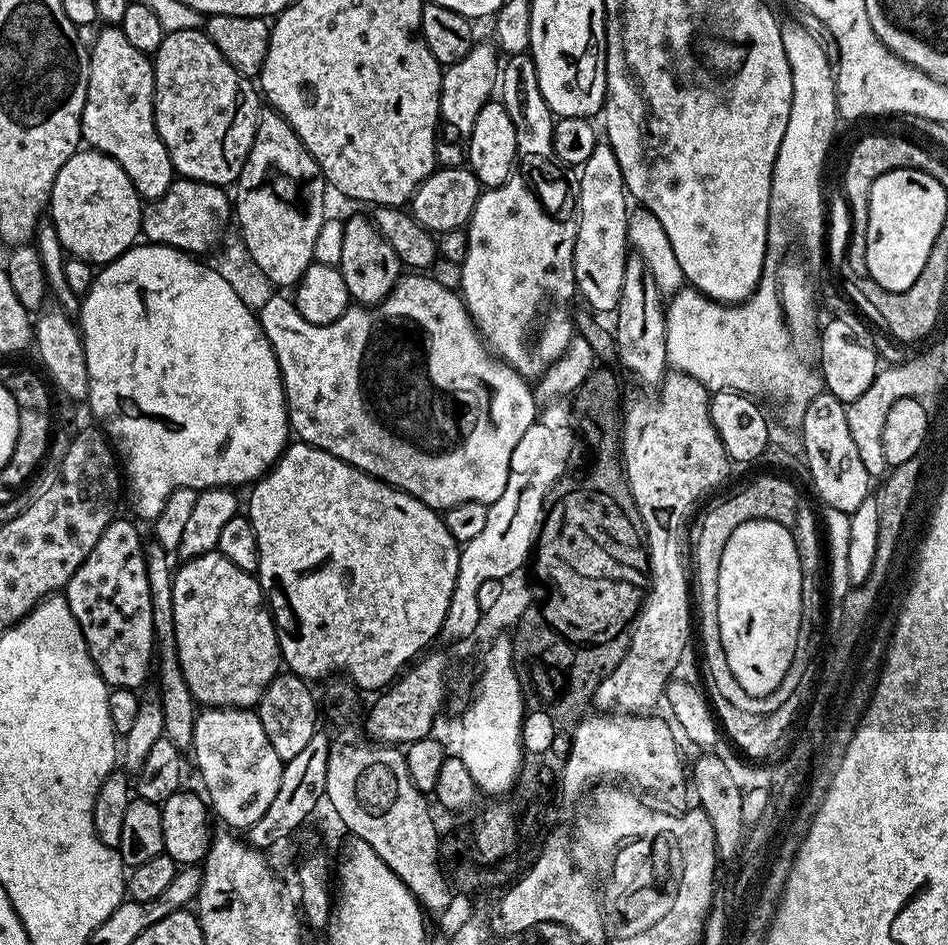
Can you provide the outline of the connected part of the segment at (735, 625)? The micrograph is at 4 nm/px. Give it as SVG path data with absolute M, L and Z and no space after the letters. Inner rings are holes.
M772 521L742 522L742 526L730 534L722 550L716 596L718 634L730 674L738 678L738 686L742 686L746 694L768 696L780 685L782 678L786 678L786 670L790 670L790 662L794 658L798 634L805 623L802 618L802 566L792 530Z

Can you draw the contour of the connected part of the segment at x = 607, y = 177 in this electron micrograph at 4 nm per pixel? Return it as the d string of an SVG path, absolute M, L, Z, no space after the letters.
M597 142L594 154L579 165L578 183L576 186L576 241L574 242L574 278L579 299L585 300L593 313L615 313L618 302L622 298L622 278L626 278L626 262L630 255L628 243L628 214L630 197L624 186L622 170L618 166L618 158L614 158L614 150L607 142Z

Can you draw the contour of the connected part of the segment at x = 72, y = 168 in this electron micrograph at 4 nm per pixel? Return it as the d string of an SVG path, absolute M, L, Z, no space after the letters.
M78 150L54 178L50 222L58 230L60 244L69 257L103 266L137 243L141 207L136 188L114 158L95 150Z

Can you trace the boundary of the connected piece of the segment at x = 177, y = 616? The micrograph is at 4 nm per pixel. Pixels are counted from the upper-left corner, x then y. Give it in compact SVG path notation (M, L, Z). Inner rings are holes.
M218 550L185 559L172 578L174 630L177 656L195 703L209 708L247 708L260 703L266 686L281 671L280 643L272 613L266 607L259 579L244 572Z

